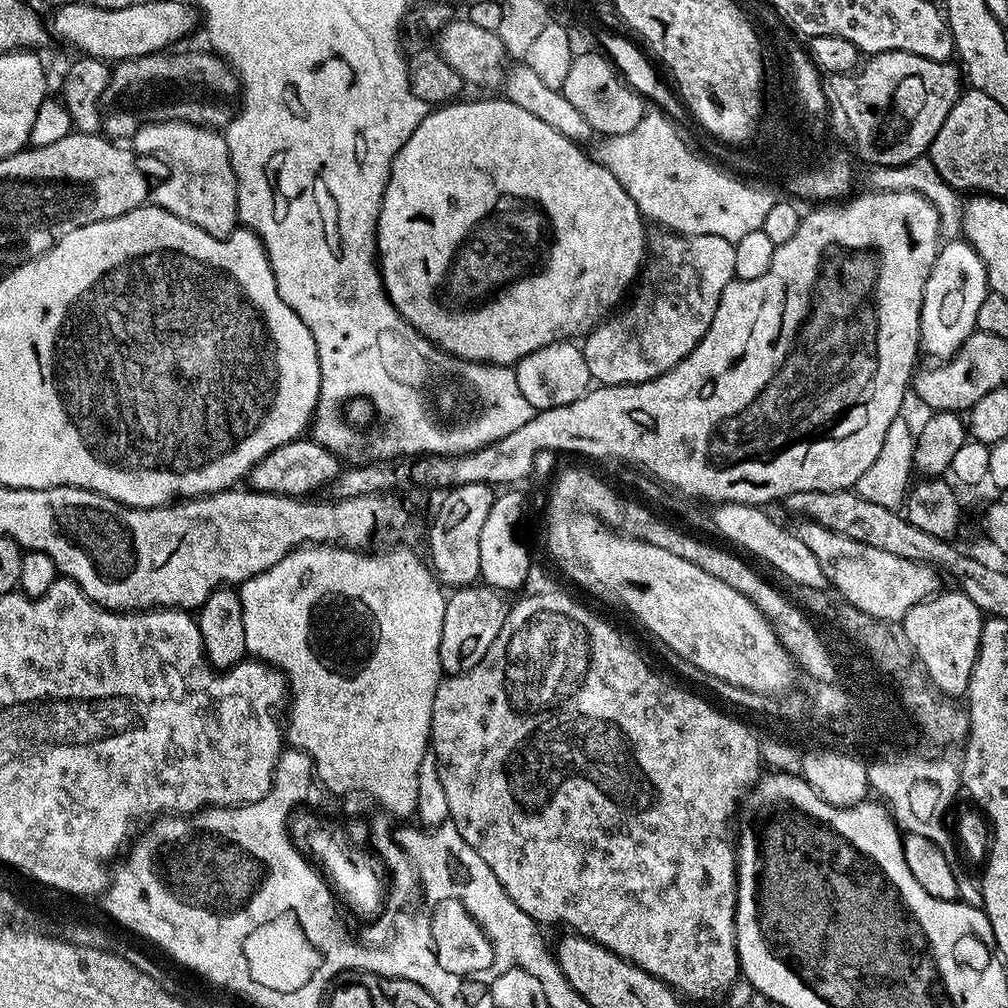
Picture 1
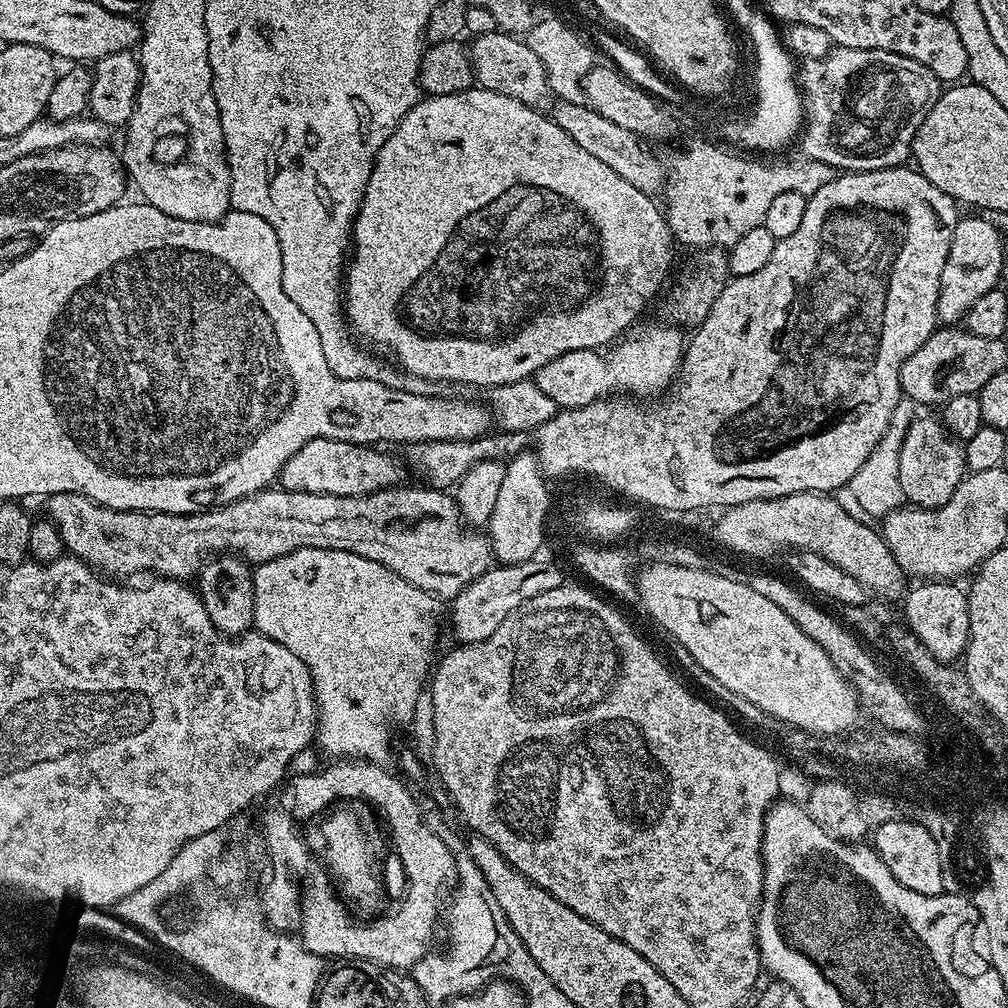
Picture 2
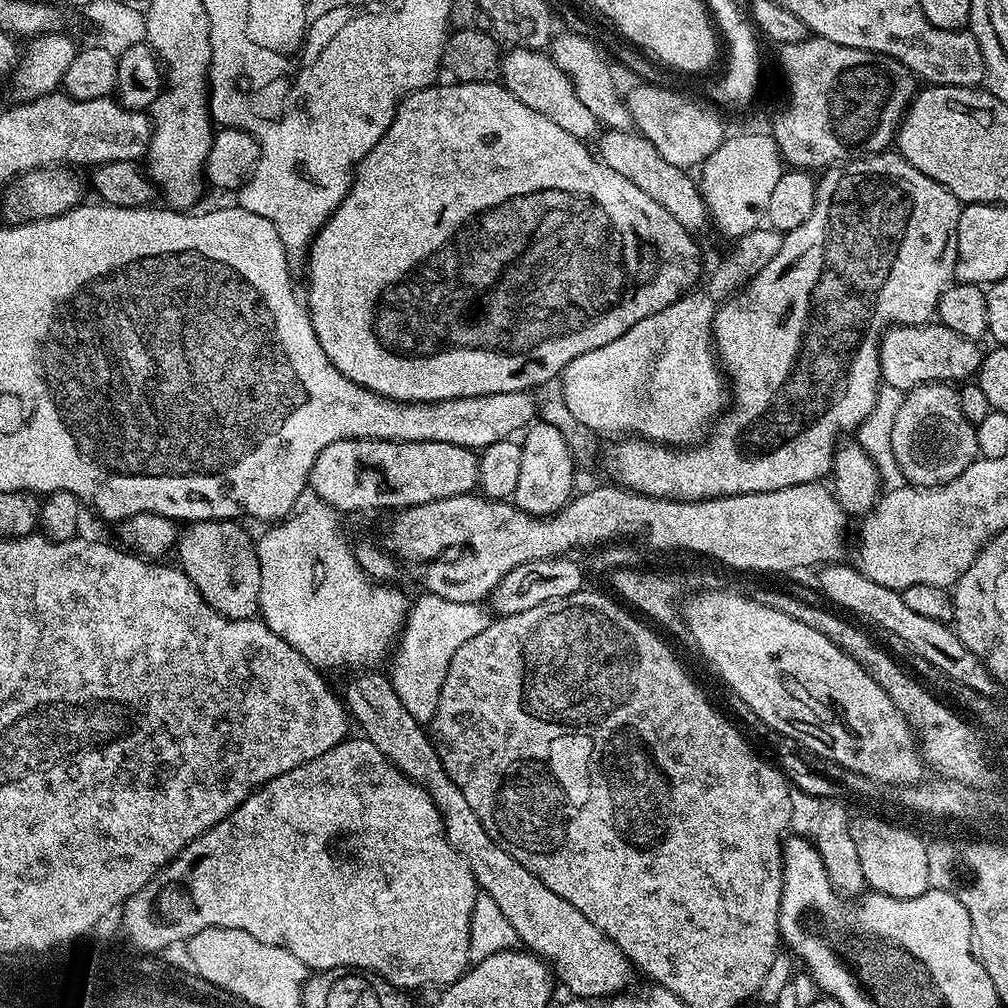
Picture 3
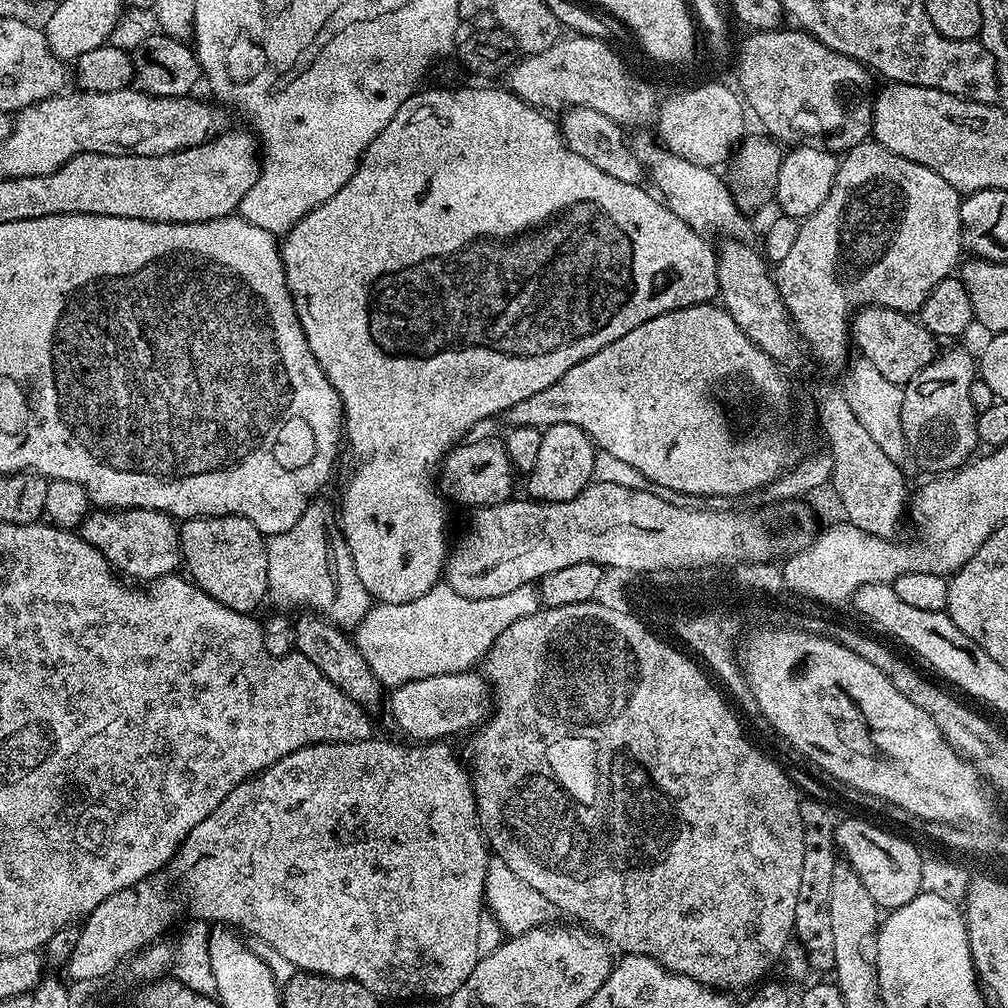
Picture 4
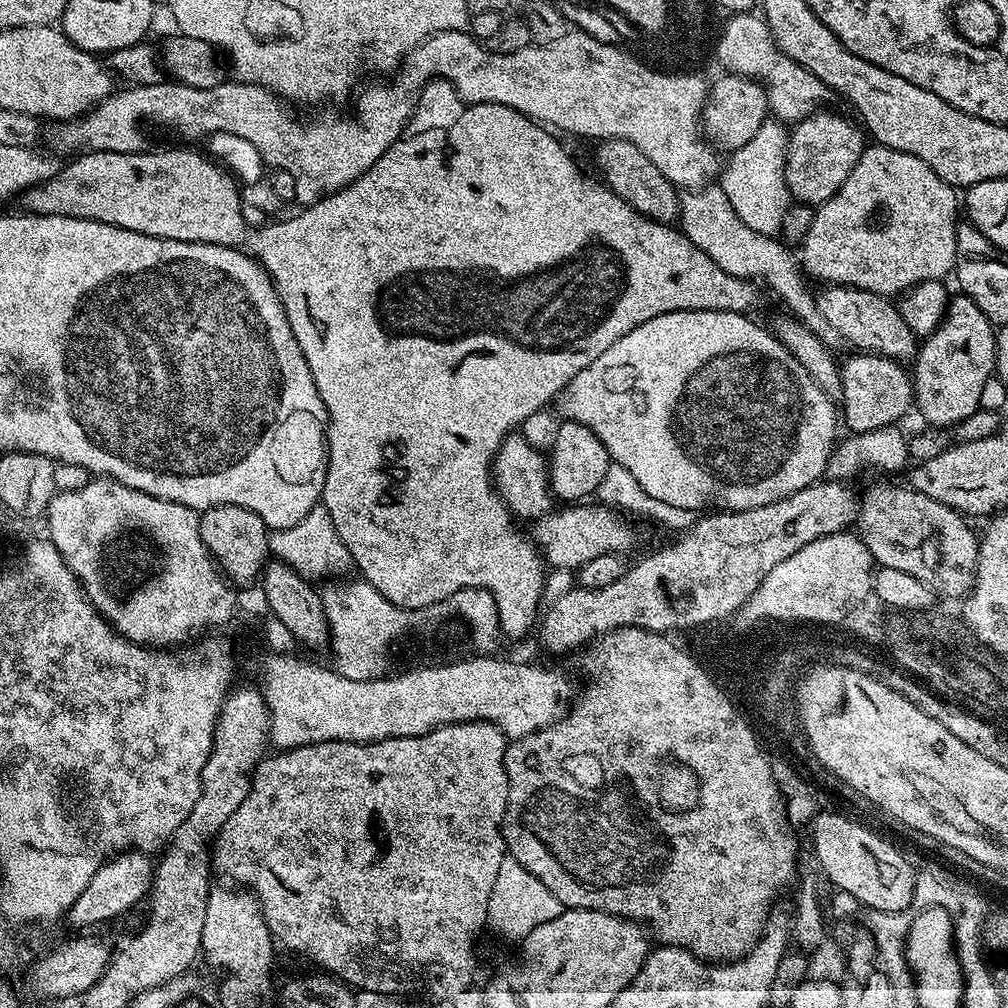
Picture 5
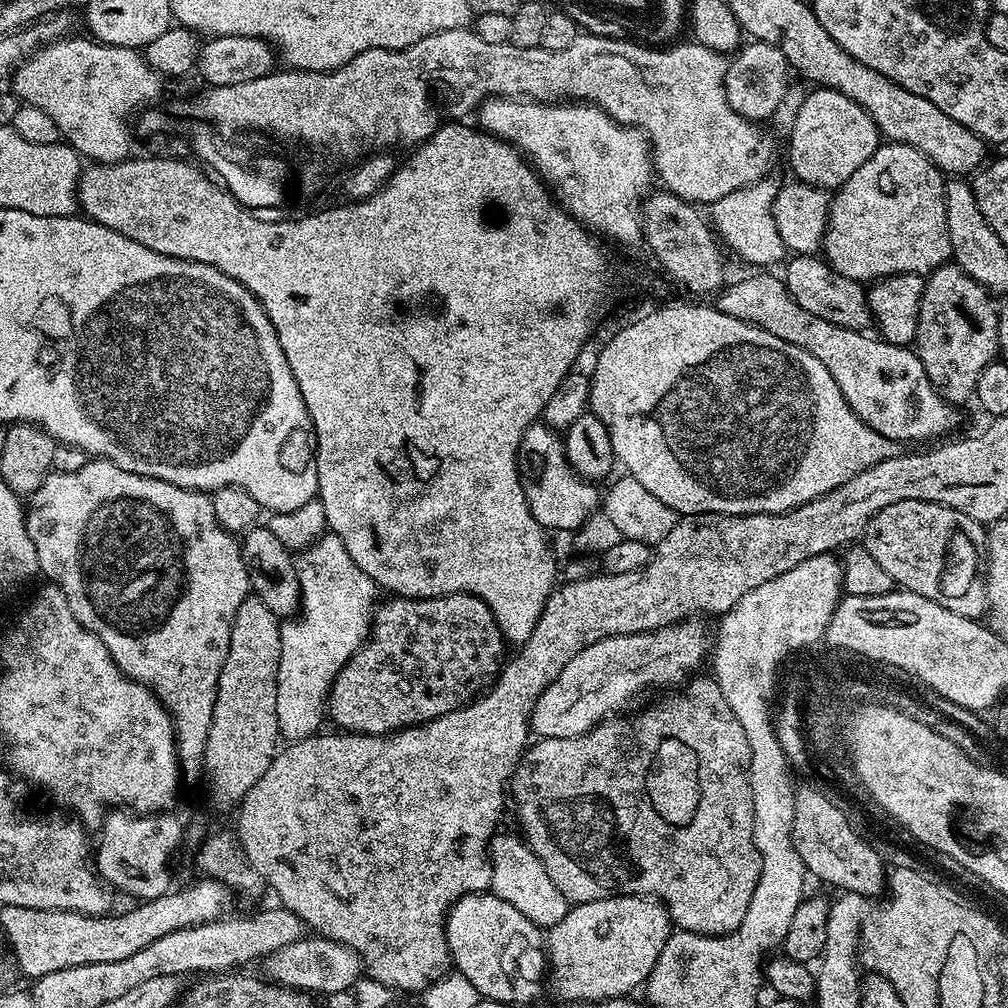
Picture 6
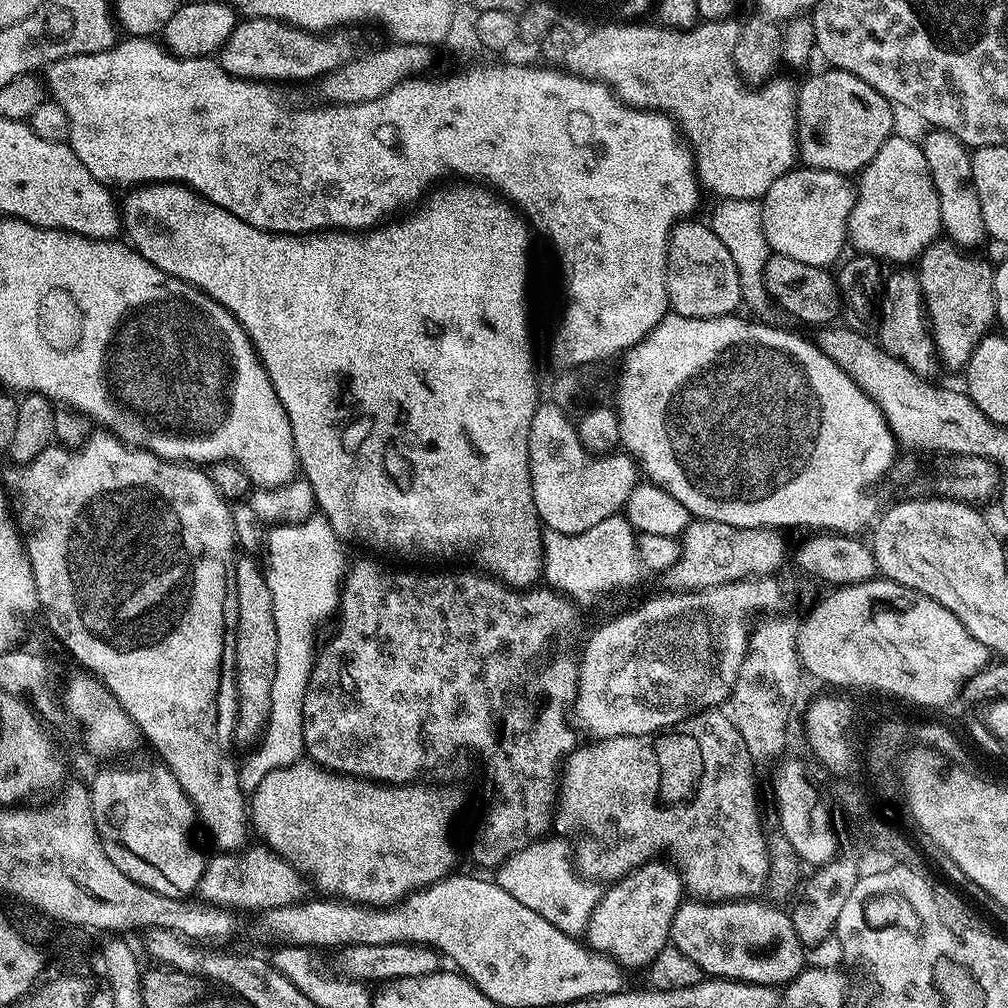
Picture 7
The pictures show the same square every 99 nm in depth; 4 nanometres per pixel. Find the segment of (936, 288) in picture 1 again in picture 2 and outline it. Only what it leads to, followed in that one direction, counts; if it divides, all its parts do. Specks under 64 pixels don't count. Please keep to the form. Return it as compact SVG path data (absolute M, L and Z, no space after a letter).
M980 214L972 215L976 216L957 219L950 238L950 254L946 258L946 266L942 266L936 319L944 326L963 321L965 312L977 298L1001 283L1000 275L1004 272L1005 237L1000 229L994 227L991 219Z

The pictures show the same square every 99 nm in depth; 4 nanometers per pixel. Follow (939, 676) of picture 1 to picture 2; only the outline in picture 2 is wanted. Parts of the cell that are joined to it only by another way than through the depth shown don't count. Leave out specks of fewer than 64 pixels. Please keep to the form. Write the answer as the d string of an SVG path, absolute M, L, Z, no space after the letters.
M932 580L931 582L920 582L917 583L920 584L917 586L917 588L909 587L907 591L903 593L904 596L904 617L902 617L903 623L906 625L908 631L914 633L915 636L917 636L920 641L926 646L926 650L934 656L934 658L938 660L943 660L945 662L952 662L956 659L963 657L964 655L964 649L968 647L968 631L970 630L970 610L968 609L968 593L965 591L965 589L962 587L959 588L959 583L956 582L945 582L942 580Z

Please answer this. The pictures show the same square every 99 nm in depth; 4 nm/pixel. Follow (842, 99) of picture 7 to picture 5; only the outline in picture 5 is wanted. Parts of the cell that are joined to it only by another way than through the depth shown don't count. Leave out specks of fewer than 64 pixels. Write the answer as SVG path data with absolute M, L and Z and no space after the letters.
M813 111L791 129L788 137L785 178L791 199L809 206L827 202L850 178L850 170L854 170L865 147L866 136L859 123L851 124L846 117L832 112Z

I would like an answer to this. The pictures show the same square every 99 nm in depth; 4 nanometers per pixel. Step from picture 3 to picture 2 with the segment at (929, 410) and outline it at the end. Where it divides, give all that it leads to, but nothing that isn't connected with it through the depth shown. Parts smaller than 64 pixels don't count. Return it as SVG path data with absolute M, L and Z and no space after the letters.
M917 415L915 419L913 419L910 427L906 430L906 438L902 438L902 450L898 454L898 479L900 479L902 482L902 494L904 495L905 501L907 501L909 505L915 506L917 508L937 508L946 502L950 502L950 494L954 494L954 490L960 485L961 480L963 480L966 475L964 450L965 445L961 443L957 437L953 436L947 428L945 428L943 419L936 417L935 420L935 418L932 416Z

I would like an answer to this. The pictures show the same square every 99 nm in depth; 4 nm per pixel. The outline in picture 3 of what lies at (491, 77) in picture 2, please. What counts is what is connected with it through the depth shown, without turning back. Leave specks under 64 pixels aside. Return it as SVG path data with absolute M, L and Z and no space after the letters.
M512 48L503 53L498 65L498 76L508 92L518 98L518 102L530 106L530 110L538 110L538 114L562 126L566 134L582 141L587 141L588 136L597 135L596 118L578 98L570 78L558 68L551 55L535 48Z

